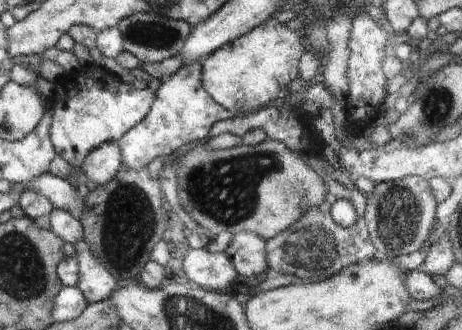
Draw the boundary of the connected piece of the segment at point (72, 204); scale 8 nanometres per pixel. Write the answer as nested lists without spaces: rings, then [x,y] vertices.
[[[50,172],[30,179],[26,189],[44,194],[54,208],[66,210],[70,214],[82,212],[85,208],[85,199],[78,196],[75,186],[71,185],[68,179],[54,176]]]

